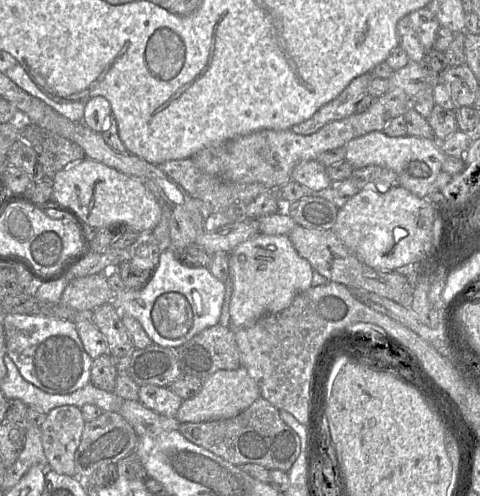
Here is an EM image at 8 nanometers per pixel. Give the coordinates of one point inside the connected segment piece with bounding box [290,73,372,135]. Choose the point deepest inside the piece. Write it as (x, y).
(341, 107)

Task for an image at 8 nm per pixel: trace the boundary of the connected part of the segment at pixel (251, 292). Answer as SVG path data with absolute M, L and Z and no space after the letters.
M258 233L228 253L229 278L233 283L230 301L232 328L254 325L265 315L290 306L294 297L311 287L313 268L301 257L288 235Z

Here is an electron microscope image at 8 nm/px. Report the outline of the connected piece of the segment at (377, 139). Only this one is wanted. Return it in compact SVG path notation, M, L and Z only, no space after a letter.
M372 131L354 138L344 147L346 150L345 160L355 169L369 165L391 169L398 175L399 185L420 198L426 197L429 186L442 171L442 164L446 158L436 139L409 135L390 137L383 131Z

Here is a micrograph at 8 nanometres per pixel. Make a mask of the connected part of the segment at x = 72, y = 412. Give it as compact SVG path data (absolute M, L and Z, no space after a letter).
M63 405L47 413L40 426L47 468L58 474L76 476L74 455L84 425L81 410L76 406Z

